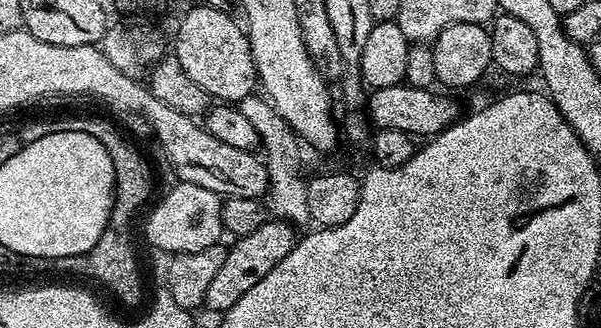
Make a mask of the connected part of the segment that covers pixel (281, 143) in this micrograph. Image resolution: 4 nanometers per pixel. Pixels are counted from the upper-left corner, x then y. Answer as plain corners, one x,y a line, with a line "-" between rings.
258,94
244,97
238,103
238,107
245,117
248,124
252,125
253,130
258,134
261,147
264,153
266,171
269,176
269,188
262,198
263,206
267,213
277,221
285,221
290,225
300,228
308,226
310,213
308,212
307,181
302,178
302,149
300,140
291,126
280,116
269,99

